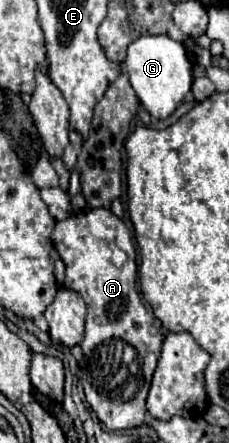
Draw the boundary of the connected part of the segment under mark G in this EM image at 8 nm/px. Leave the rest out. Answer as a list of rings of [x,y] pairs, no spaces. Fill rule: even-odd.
[[[142,36],[134,40],[128,46],[124,70],[130,76],[130,84],[140,104],[156,118],[168,118],[192,86],[192,62],[188,52],[180,42],[168,36]]]

